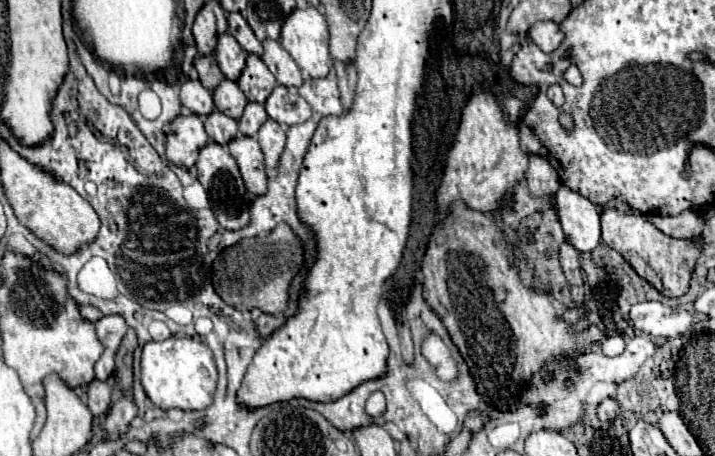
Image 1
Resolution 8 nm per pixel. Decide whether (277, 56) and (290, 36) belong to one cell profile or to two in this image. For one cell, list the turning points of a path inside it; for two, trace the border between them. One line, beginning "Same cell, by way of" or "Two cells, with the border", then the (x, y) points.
Two cells, with the border (278, 40), (290, 53), (290, 56), (298, 64), (305, 77)

